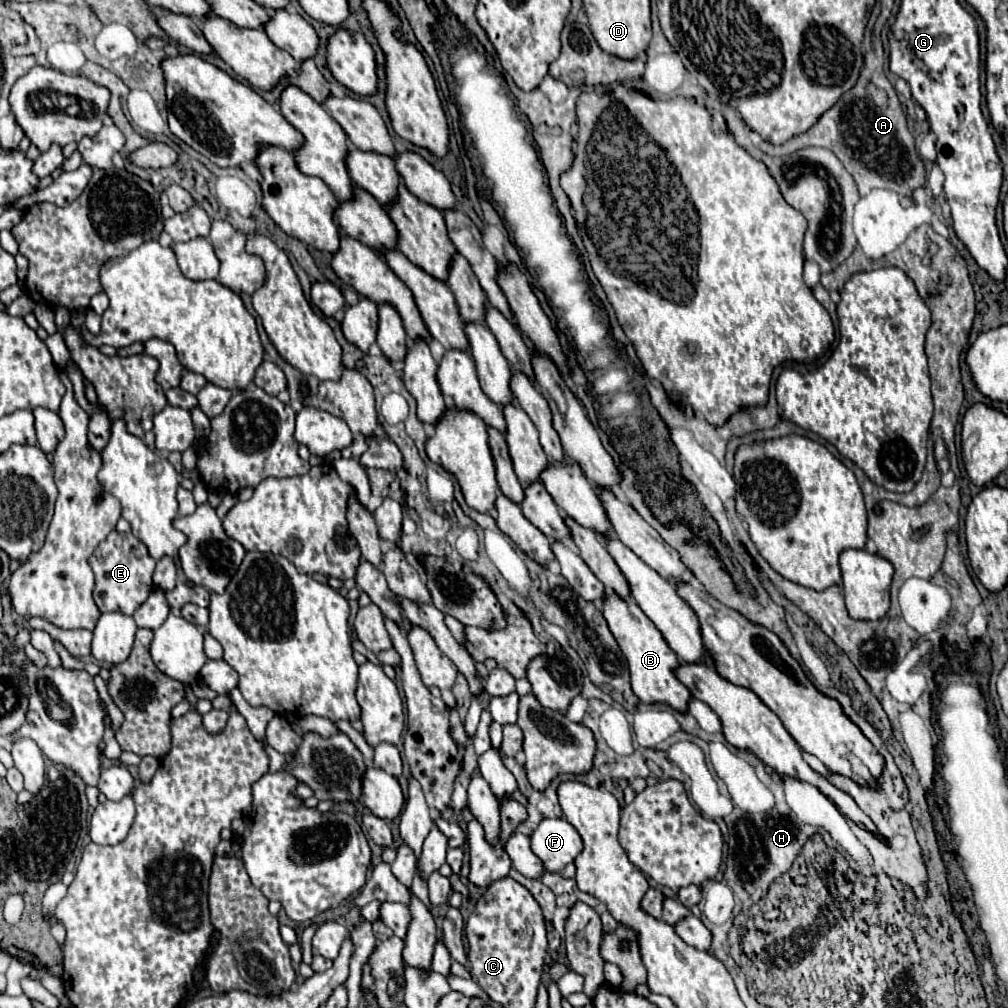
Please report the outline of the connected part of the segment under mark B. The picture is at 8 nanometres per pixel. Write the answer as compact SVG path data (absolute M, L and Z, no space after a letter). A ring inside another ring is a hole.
M606 590L602 614L622 650L622 654L628 660L634 694L646 704L664 702L676 710L686 712L686 702L690 700L690 690L682 682L678 682L678 678L674 676L674 668L678 668L678 658L670 650L670 646L666 644L662 634L656 630L656 626L640 610L640 606L636 602L630 604L626 598L618 596L614 590Z

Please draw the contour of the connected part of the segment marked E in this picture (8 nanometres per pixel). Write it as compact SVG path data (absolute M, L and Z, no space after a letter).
M112 532L104 542L98 544L96 552L90 558L90 566L96 574L96 588L94 588L94 602L100 612L120 612L132 616L134 610L150 596L154 590L152 572L154 572L154 558L146 554L146 546L138 542L132 534Z

